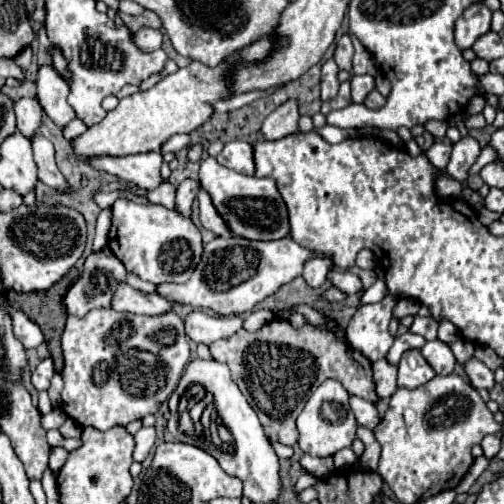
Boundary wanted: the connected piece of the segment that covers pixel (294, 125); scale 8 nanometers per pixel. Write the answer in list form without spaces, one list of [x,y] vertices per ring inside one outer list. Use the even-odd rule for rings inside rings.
[[[288,100],[266,116],[260,132],[266,140],[280,140],[298,130],[298,118],[298,104],[294,100]]]

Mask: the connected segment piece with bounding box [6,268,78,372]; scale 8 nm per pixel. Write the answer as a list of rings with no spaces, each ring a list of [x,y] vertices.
[[[72,268],[62,280],[58,280],[50,290],[44,292],[16,292],[10,290],[6,294],[6,300],[12,308],[18,308],[34,322],[38,322],[38,326],[44,332],[44,338],[48,340],[48,350],[52,354],[54,366],[60,372],[62,370],[62,348],[60,348],[60,336],[66,324],[66,308],[62,306],[62,298],[66,294],[66,290],[70,288],[70,284],[78,278],[78,270]]]

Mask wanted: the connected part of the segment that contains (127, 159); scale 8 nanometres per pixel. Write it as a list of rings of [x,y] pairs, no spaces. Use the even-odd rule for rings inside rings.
[[[144,152],[144,154],[132,154],[132,156],[120,156],[120,158],[92,158],[88,160],[90,166],[110,172],[126,182],[132,182],[140,190],[154,190],[162,184],[160,166],[162,156],[158,152]]]

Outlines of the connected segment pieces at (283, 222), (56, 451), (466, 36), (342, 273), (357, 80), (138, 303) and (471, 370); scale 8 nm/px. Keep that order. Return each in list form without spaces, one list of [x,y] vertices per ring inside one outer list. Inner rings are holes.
[[[204,158],[200,164],[200,184],[210,194],[216,210],[226,218],[234,234],[250,240],[278,240],[288,236],[288,210],[278,192],[274,178],[258,178],[238,174],[220,166],[214,158]]]
[[[52,448],[50,468],[52,468],[52,470],[60,470],[62,464],[66,462],[66,456],[68,456],[68,450],[64,450],[64,448]]]
[[[484,2],[466,8],[466,12],[456,20],[456,28],[454,28],[456,46],[460,50],[470,48],[482,34],[490,30],[490,20],[492,20],[492,12]]]
[[[330,270],[328,278],[336,288],[340,288],[346,294],[356,294],[362,290],[362,280],[348,270]]]
[[[352,76],[352,102],[364,102],[364,98],[374,90],[372,76]]]
[[[122,284],[114,294],[112,308],[120,312],[132,312],[132,314],[144,314],[144,316],[160,316],[170,312],[172,304],[162,296],[144,294],[140,290],[134,290],[128,284]]]
[[[472,358],[472,360],[466,364],[466,372],[468,372],[468,378],[470,378],[472,386],[478,388],[478,390],[482,390],[482,388],[492,390],[494,384],[496,384],[492,370],[488,370],[488,368],[486,368],[480,360],[476,360],[476,358]]]

